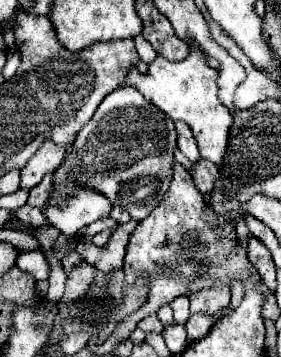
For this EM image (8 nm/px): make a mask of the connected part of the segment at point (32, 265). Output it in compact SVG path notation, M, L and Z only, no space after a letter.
M40 250L19 254L16 266L32 274L36 281L48 280L48 264Z

